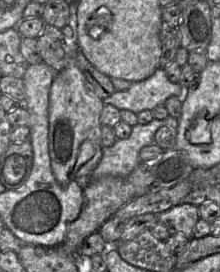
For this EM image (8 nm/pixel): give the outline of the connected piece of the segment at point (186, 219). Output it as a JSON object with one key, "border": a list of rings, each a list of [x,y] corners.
{"border":[[[182,204],[157,214],[157,219],[167,228],[170,235],[182,234],[187,239],[191,239],[200,217],[198,206]]]}

